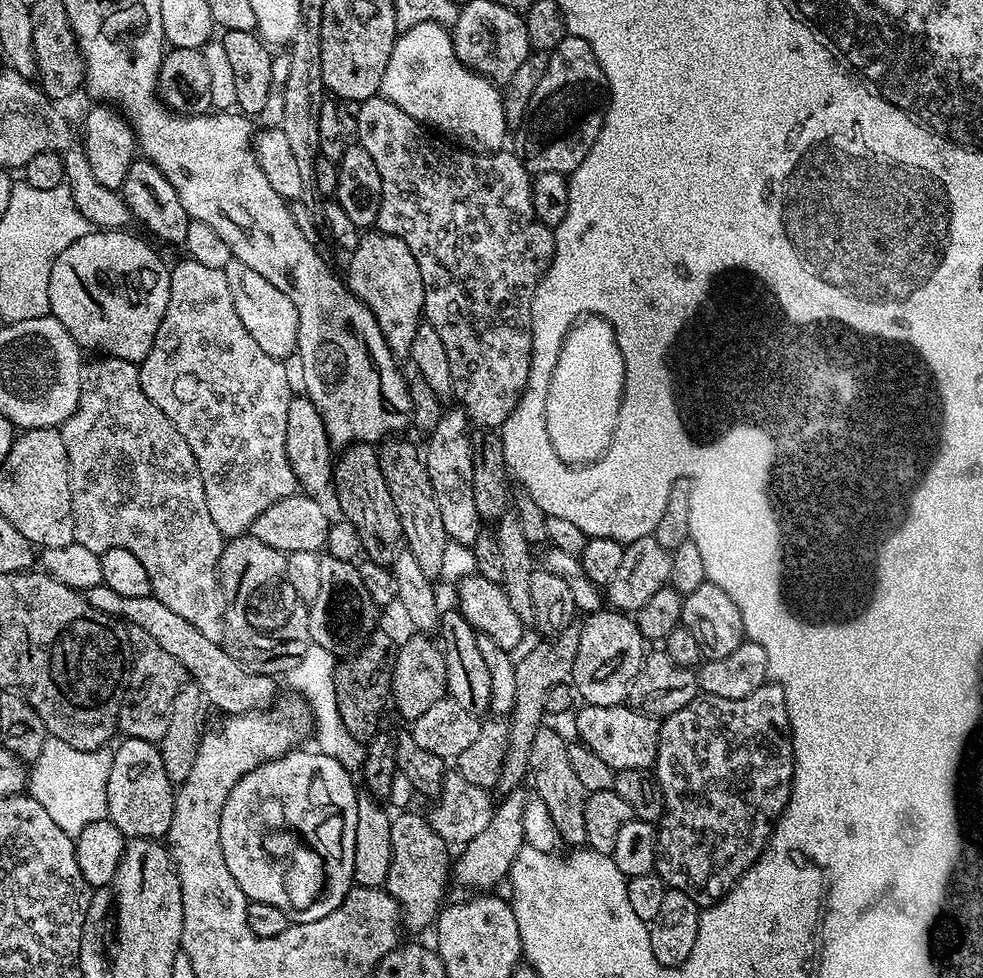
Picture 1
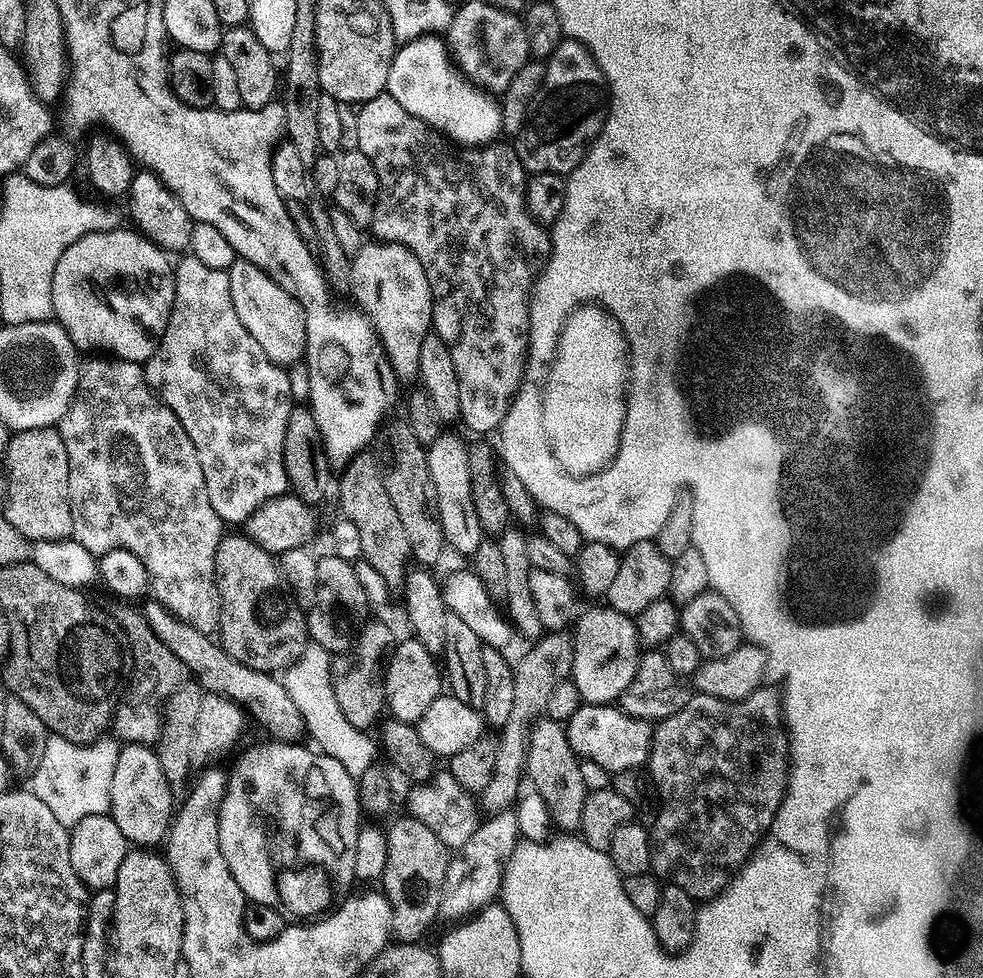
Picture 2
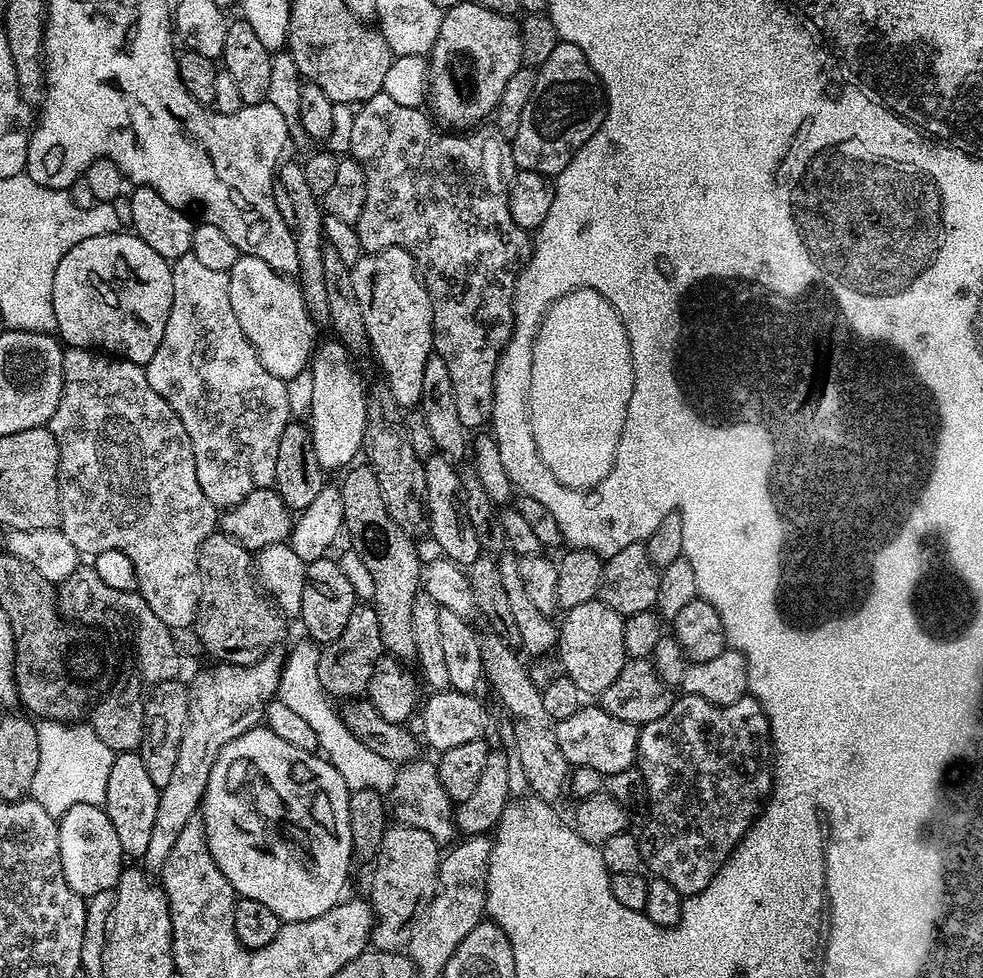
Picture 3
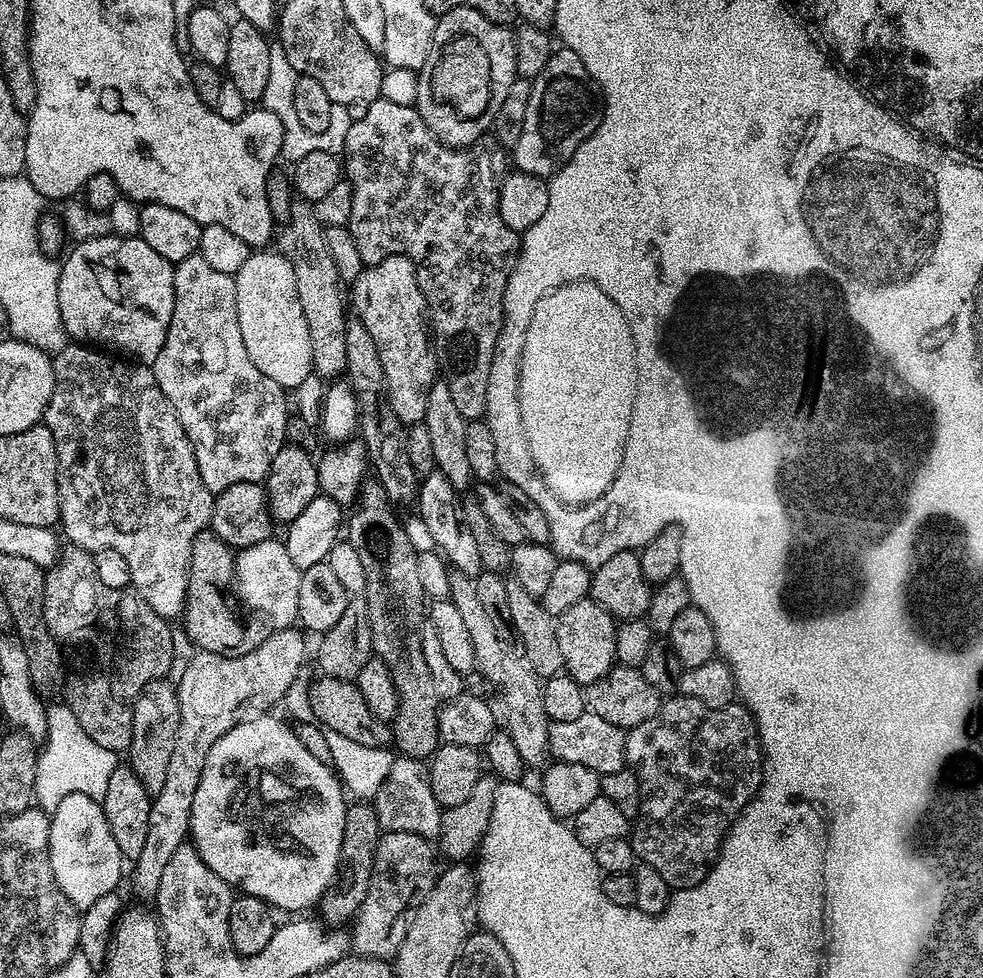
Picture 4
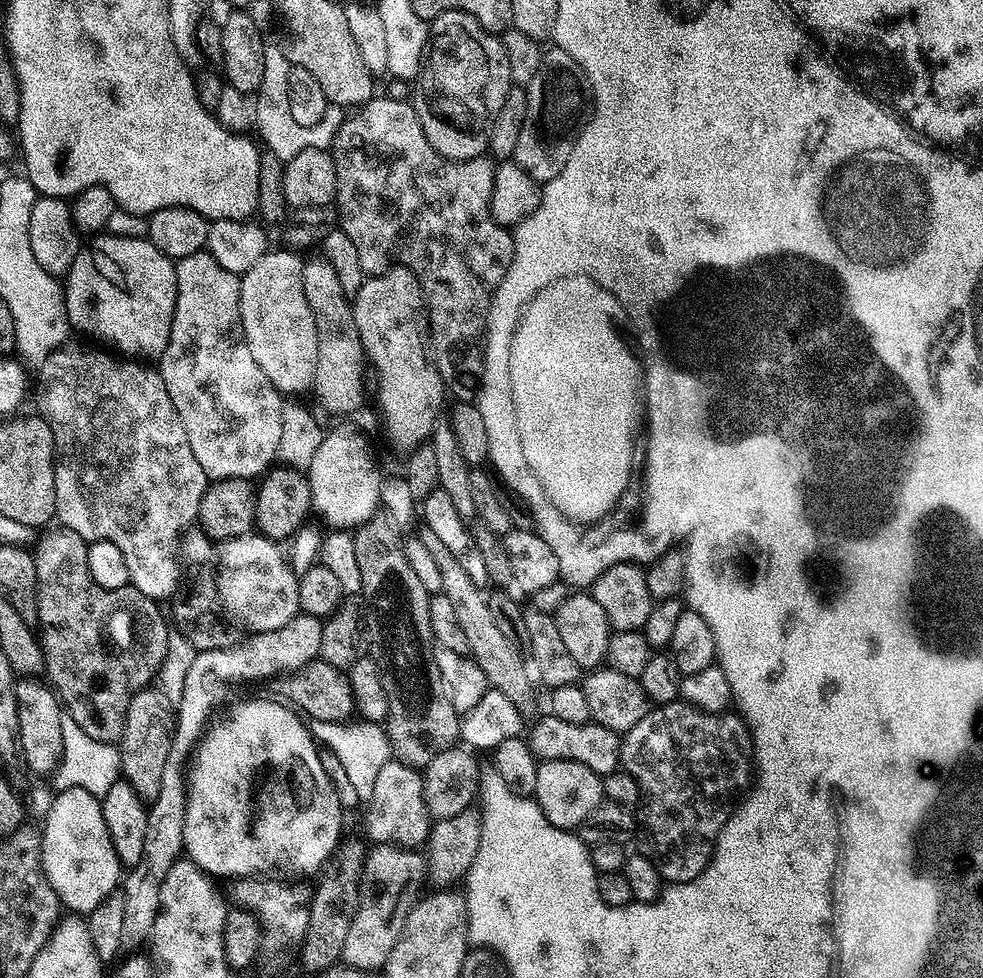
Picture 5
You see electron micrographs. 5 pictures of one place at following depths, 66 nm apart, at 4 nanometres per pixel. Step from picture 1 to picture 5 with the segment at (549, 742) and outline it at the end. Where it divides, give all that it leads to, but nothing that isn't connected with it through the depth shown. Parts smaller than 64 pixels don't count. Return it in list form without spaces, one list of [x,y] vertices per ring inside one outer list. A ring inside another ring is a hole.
[[[421,527],[419,531],[418,538],[422,542],[422,546],[426,546],[426,550],[430,550],[430,555],[432,555],[434,563],[438,566],[438,574],[442,577],[440,592],[446,598],[450,598],[456,617],[458,617],[458,622],[466,634],[468,656],[479,666],[482,674],[486,674],[489,685],[495,691],[504,694],[510,702],[517,706],[530,703],[534,680],[530,675],[529,665],[526,663],[521,649],[517,645],[510,643],[499,632],[498,626],[494,622],[494,617],[490,615],[490,606],[488,605],[485,589],[466,575],[466,570],[462,570],[462,565],[458,562],[458,558],[454,558],[454,554],[450,554],[450,550],[446,547],[446,542],[441,542],[434,535],[434,530]]]

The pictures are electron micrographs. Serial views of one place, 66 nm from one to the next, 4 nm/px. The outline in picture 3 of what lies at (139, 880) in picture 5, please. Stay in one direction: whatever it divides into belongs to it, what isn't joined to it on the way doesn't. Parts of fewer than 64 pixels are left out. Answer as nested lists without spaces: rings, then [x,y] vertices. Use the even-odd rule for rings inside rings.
[[[276,654],[263,656],[253,664],[222,664],[219,662],[211,665],[213,668],[204,668],[193,680],[190,680],[188,690],[188,721],[182,742],[178,746],[178,762],[174,762],[174,771],[170,774],[170,783],[160,789],[158,798],[158,818],[153,833],[150,834],[150,843],[146,854],[142,858],[145,869],[159,870],[164,867],[166,858],[170,858],[170,849],[174,847],[174,841],[178,834],[182,834],[186,822],[196,816],[201,809],[206,790],[206,782],[210,780],[210,770],[214,768],[214,762],[222,750],[234,738],[238,738],[243,732],[257,727],[265,719],[269,702],[280,691],[280,674],[282,671],[281,657]]]

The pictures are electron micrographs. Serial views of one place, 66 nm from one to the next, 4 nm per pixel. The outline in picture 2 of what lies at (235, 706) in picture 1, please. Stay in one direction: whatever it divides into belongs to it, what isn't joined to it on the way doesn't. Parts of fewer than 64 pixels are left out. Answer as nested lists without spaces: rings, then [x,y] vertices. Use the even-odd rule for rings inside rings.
[[[145,599],[142,611],[150,630],[154,630],[156,637],[182,661],[185,669],[191,675],[192,672],[196,675],[193,676],[195,683],[199,684],[205,693],[213,696],[225,696],[228,700],[235,700],[237,704],[245,706],[251,719],[253,716],[272,735],[269,737],[273,741],[300,742],[305,739],[306,729],[302,714],[298,710],[298,706],[294,706],[290,694],[275,675],[259,672],[234,658],[230,658],[230,654],[226,654],[224,650],[208,643],[203,632],[177,620],[157,600]]]

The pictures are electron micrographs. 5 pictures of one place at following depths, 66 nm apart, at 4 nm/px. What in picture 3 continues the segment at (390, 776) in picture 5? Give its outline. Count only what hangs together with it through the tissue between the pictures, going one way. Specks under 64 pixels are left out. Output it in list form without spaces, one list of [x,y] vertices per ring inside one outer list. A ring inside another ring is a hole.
[[[417,758],[410,764],[397,767],[392,788],[386,794],[386,804],[395,823],[426,830],[430,838],[441,846],[448,846],[457,839],[458,831],[454,815],[454,802],[446,794],[436,773],[435,763],[430,759]]]

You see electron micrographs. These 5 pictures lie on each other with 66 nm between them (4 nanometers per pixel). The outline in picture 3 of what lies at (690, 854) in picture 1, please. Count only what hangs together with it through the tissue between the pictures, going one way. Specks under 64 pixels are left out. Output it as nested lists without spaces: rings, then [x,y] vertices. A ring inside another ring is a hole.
[[[687,694],[681,695],[679,698],[673,699],[670,710],[666,710],[666,714],[662,714],[662,718],[654,718],[654,722],[646,722],[640,728],[635,767],[640,769],[642,778],[646,782],[646,790],[648,791],[648,814],[642,824],[644,829],[638,832],[640,859],[643,867],[653,877],[670,882],[670,885],[674,886],[675,890],[680,892],[682,897],[693,896],[702,890],[706,890],[706,886],[710,886],[714,874],[718,874],[718,870],[728,861],[732,850],[738,846],[740,839],[748,832],[748,827],[759,816],[762,802],[767,800],[768,796],[772,793],[774,753],[772,750],[772,731],[768,725],[768,716],[762,710],[762,706],[750,694],[730,706],[718,706],[717,704],[706,702],[706,698],[698,698],[697,696]]]

